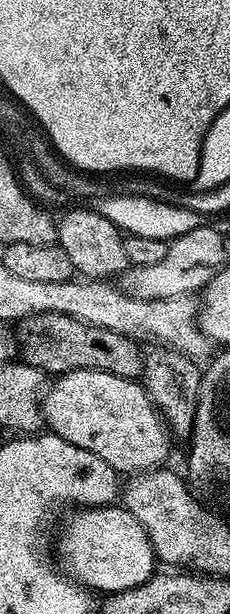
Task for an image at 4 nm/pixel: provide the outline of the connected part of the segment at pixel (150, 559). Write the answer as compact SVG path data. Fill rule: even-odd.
M88 506L83 510L76 510L72 517L68 520L68 525L60 532L60 560L59 563L66 569L67 575L75 578L79 583L83 584L85 588L89 590L95 590L102 592L101 594L109 594L113 592L120 592L130 590L132 587L142 586L148 579L150 579L158 568L158 561L156 558L156 552L152 549L152 543L150 538L146 534L146 530L142 526L142 522L138 522L138 518L134 518L134 514L130 514L127 508L123 506Z

